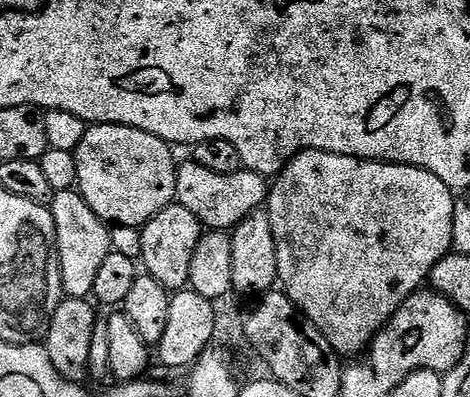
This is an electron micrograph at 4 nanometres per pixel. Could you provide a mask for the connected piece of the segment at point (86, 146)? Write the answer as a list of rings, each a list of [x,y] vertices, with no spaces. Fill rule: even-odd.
[[[97,125],[88,128],[85,139],[74,151],[77,159],[77,191],[89,203],[89,207],[102,221],[116,225],[133,225],[142,227],[146,225],[153,215],[175,201],[175,188],[177,187],[177,160],[173,154],[172,146],[157,139],[140,129],[125,127],[124,125]]]

